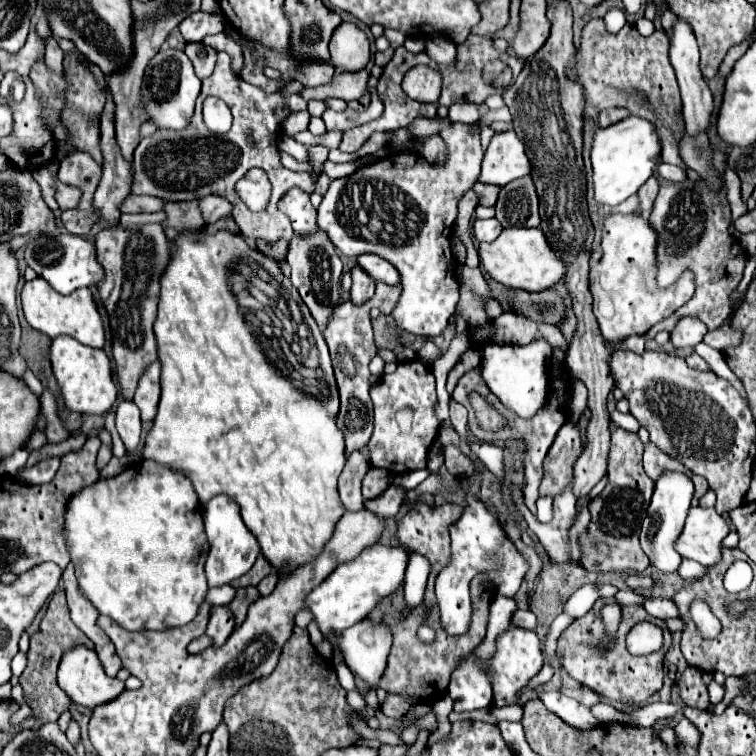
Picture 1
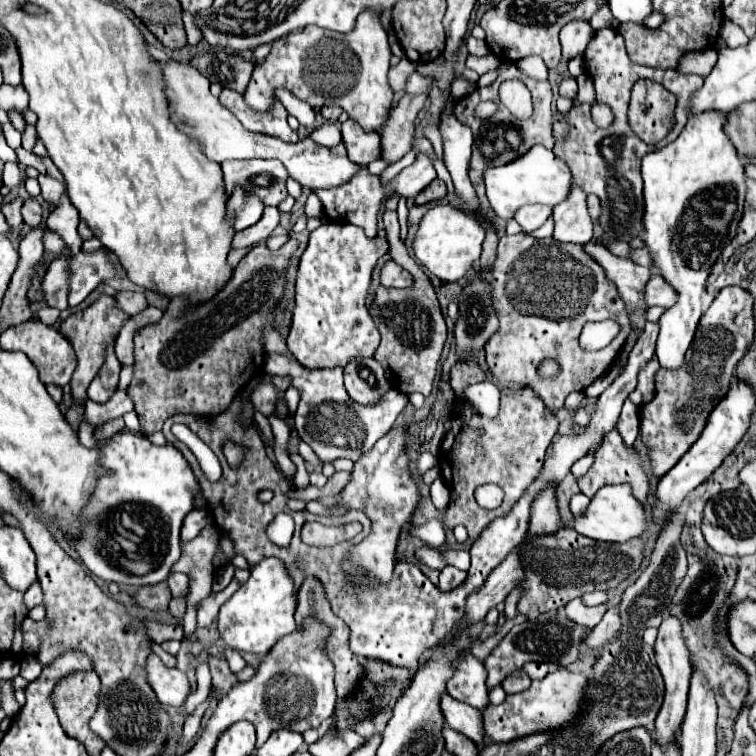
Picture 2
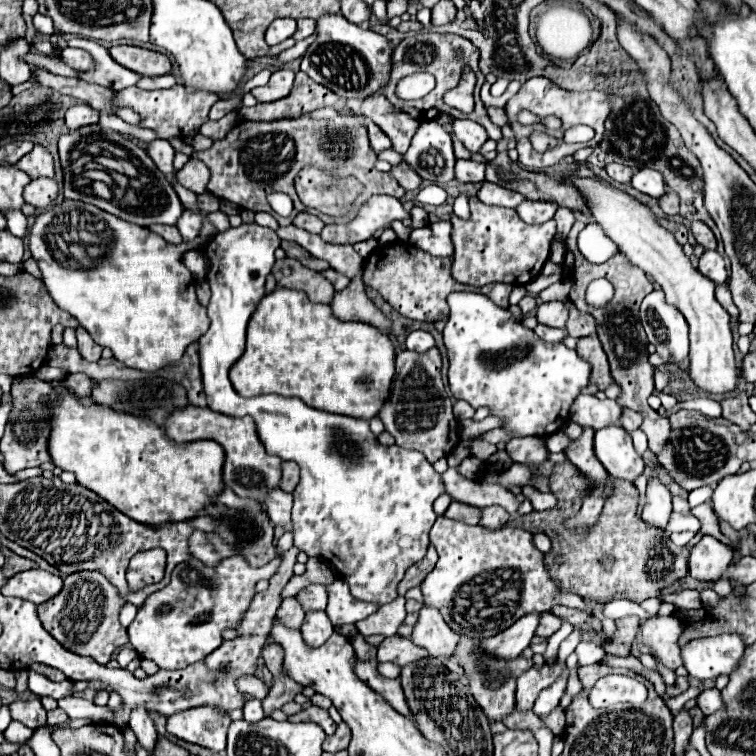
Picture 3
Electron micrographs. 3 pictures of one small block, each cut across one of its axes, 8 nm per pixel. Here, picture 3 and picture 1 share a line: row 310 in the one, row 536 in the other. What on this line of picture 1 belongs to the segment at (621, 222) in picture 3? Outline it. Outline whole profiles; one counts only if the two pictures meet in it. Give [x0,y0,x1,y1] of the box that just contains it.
[676,508,730,566]

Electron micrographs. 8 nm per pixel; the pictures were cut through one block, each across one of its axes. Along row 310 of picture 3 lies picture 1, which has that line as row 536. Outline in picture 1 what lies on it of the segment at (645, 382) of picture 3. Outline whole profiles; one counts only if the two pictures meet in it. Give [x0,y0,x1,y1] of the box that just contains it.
[580,424,654,574]

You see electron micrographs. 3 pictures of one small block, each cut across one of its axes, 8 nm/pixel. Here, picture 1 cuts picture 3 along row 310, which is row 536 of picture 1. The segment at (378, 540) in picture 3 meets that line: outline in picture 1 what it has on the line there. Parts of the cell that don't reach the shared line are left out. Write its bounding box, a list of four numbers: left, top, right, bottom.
[202,496,260,586]

